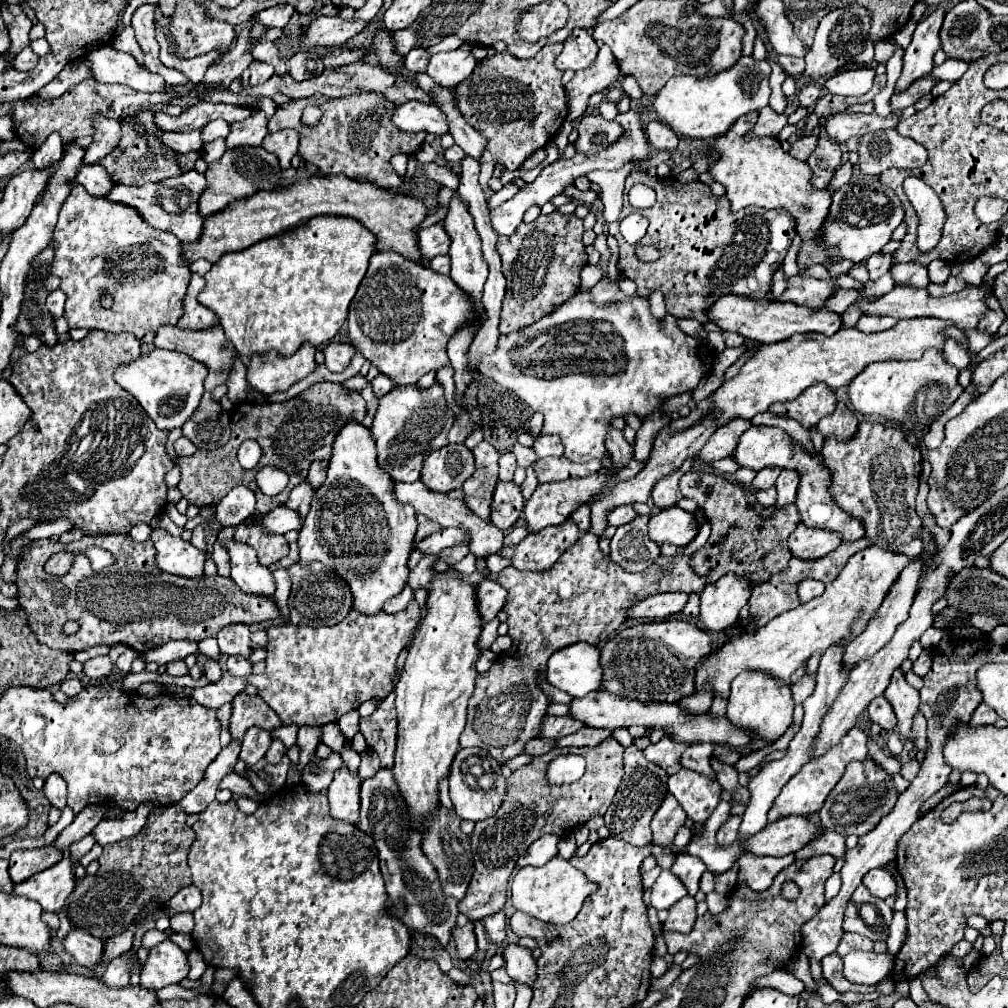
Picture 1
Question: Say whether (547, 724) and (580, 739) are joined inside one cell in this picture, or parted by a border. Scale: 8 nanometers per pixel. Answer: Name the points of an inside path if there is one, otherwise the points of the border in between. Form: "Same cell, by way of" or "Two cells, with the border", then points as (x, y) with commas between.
Two cells, with the border (555, 740), (560, 740), (562, 737), (571, 735), (575, 732), (579, 732), (579, 730), (581, 730), (581, 728), (584, 728), (585, 726)

